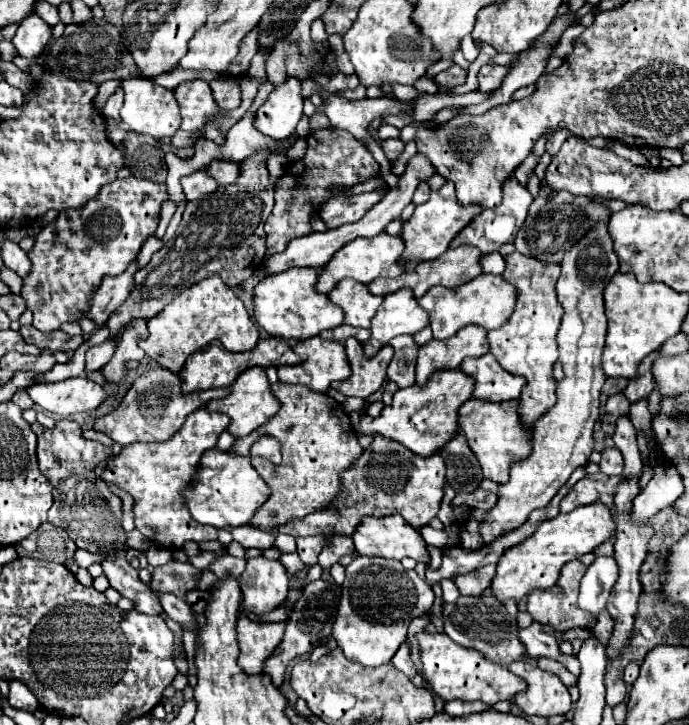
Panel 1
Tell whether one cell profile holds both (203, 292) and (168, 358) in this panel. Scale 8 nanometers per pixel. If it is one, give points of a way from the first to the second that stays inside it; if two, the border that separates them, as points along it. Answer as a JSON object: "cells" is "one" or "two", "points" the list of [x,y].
{"cells":"one","points":[[187,321]]}

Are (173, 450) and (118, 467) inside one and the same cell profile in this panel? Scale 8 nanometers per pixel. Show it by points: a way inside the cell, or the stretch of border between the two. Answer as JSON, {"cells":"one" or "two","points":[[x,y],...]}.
{"cells":"one","points":[[141,459]]}

